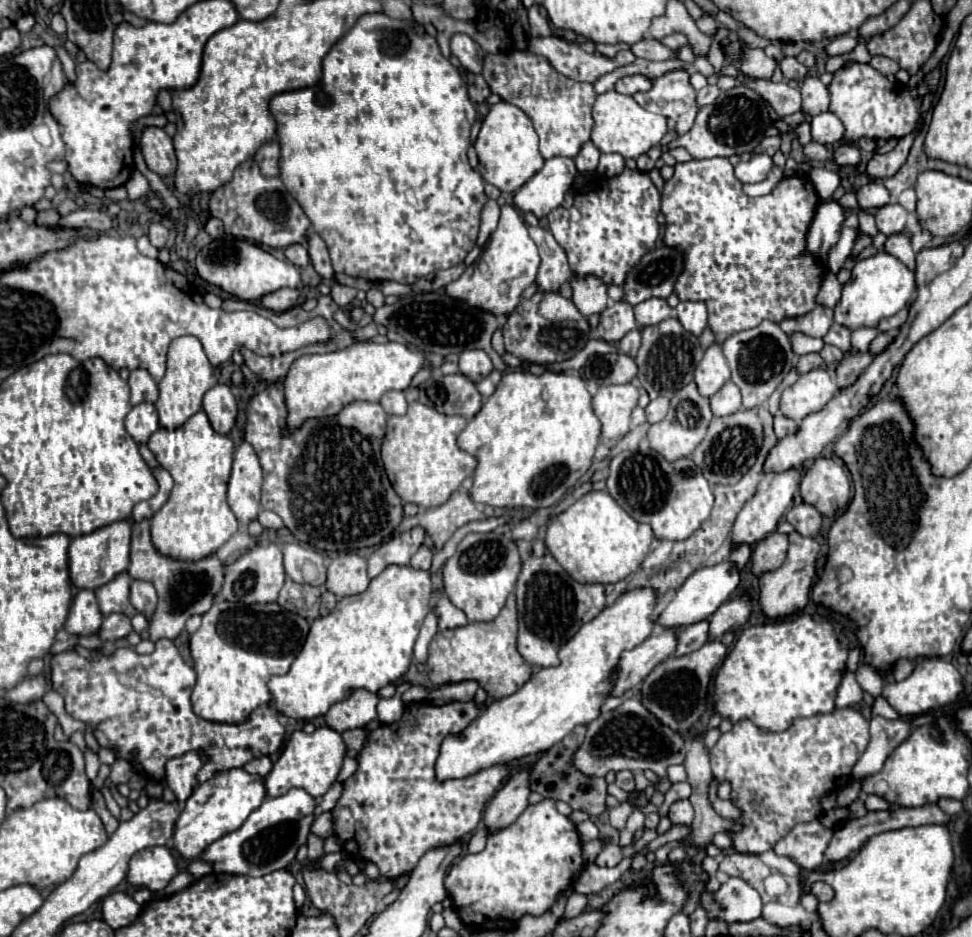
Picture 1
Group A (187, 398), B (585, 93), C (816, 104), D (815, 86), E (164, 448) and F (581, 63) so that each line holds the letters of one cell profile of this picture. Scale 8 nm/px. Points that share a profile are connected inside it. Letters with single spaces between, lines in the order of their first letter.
A
B
C D
E
F

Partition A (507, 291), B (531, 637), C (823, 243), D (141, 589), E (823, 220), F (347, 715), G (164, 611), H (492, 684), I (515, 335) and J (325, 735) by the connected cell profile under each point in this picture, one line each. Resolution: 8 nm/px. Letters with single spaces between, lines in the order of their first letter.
A
B
C E
D
F
G
H
I
J

